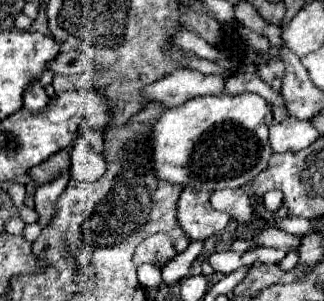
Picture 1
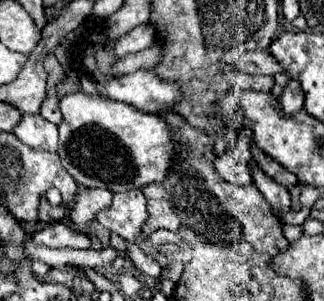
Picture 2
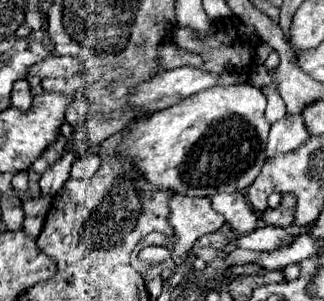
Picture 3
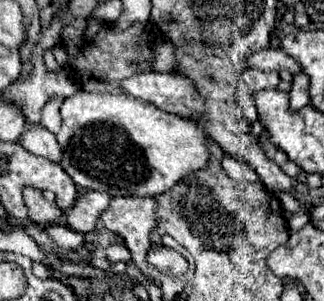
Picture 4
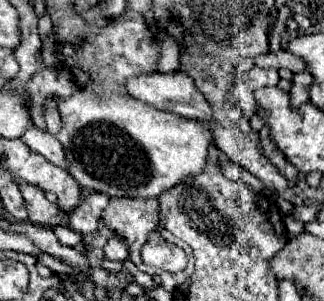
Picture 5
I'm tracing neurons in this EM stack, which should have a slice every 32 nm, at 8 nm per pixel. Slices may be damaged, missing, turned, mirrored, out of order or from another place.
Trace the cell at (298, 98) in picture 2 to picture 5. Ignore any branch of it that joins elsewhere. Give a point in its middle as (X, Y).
(298, 94)

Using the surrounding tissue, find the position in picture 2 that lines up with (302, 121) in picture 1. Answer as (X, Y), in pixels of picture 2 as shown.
(26, 117)

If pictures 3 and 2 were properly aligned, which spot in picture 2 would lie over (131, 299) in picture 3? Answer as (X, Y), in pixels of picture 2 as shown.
(193, 292)

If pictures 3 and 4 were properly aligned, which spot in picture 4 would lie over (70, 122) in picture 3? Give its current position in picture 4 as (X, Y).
(249, 123)

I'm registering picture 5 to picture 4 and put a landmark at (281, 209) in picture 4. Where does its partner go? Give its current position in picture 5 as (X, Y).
(279, 214)

